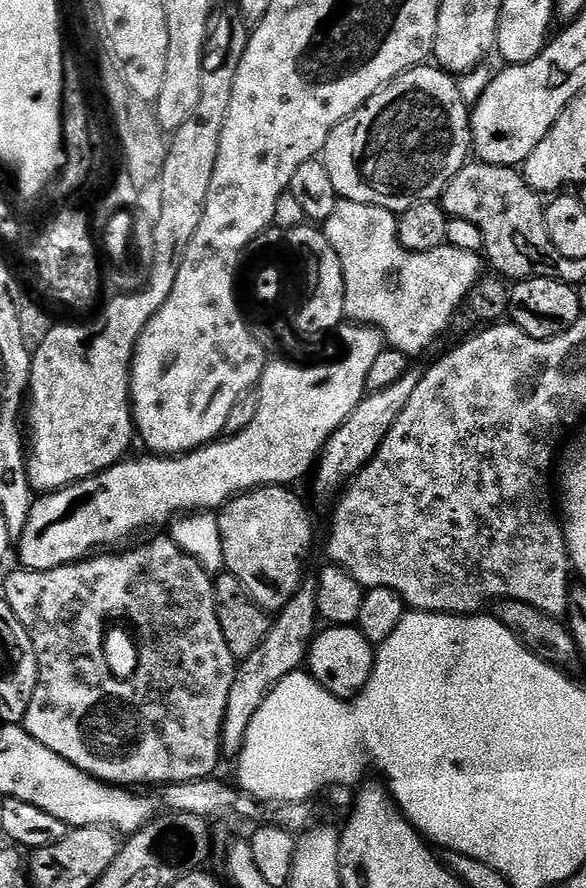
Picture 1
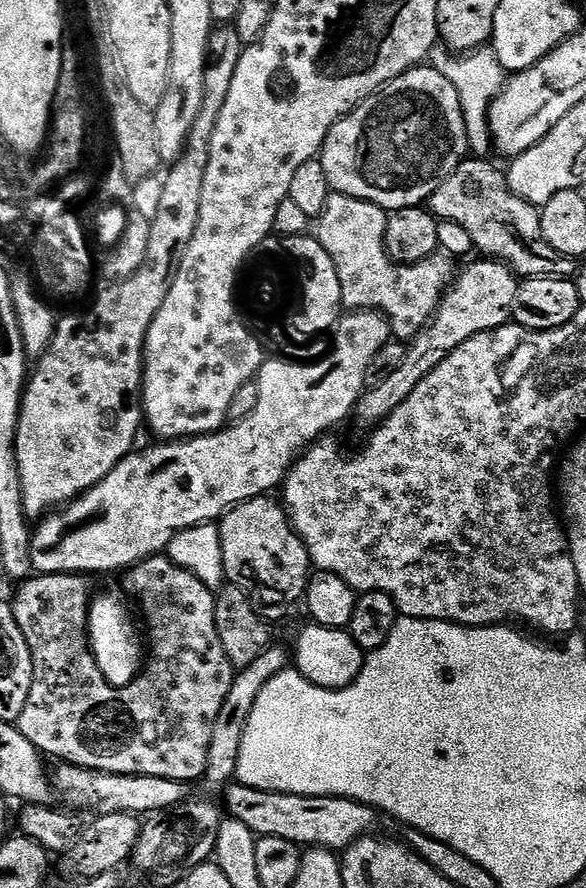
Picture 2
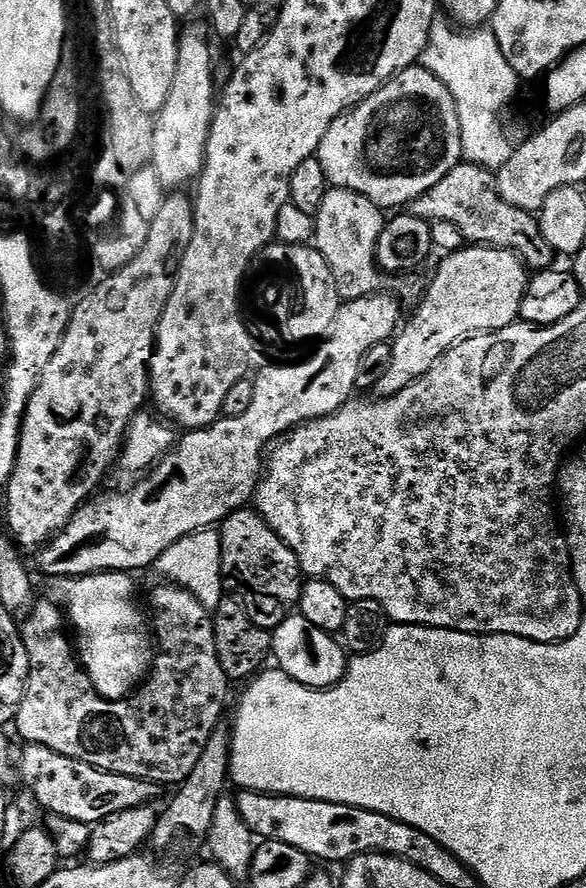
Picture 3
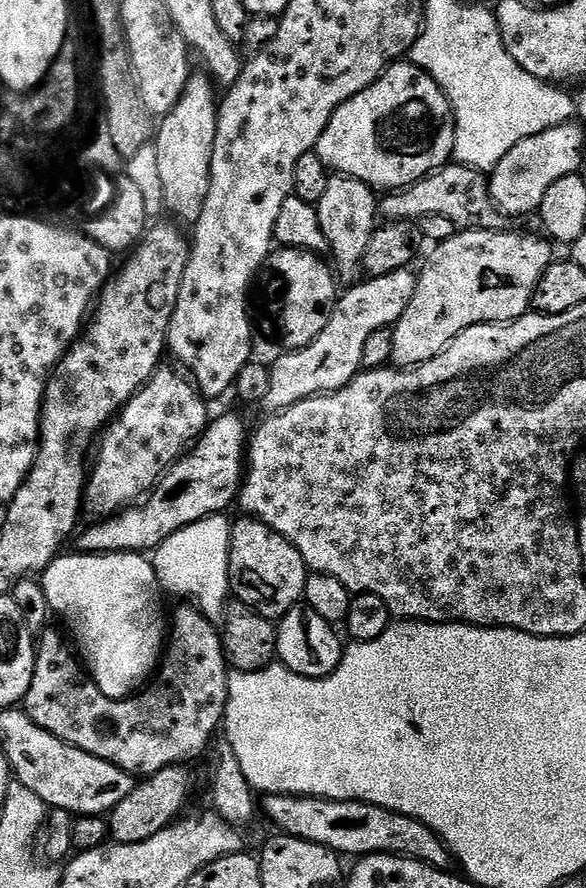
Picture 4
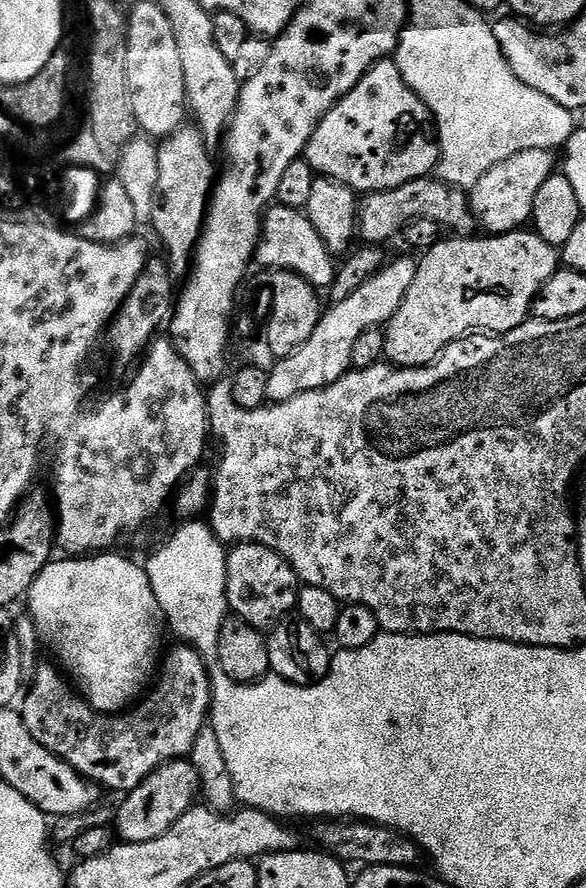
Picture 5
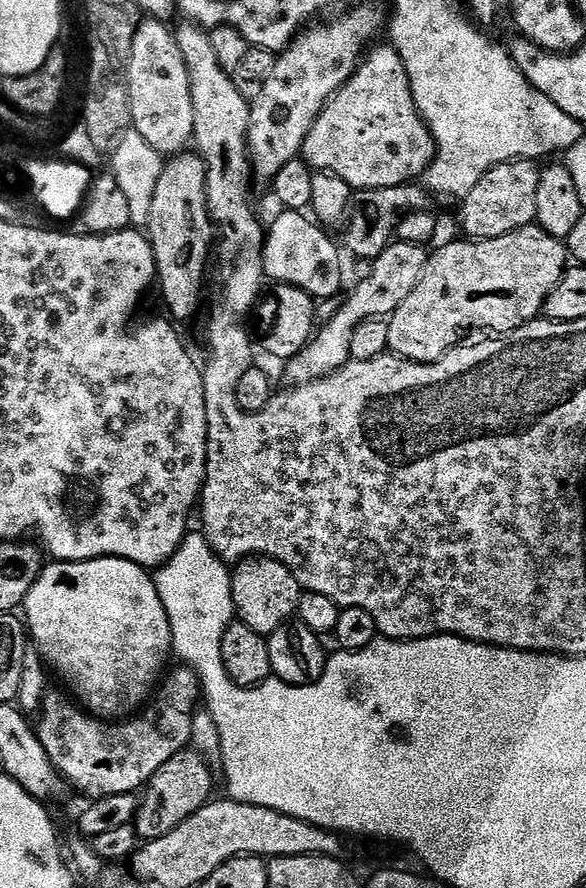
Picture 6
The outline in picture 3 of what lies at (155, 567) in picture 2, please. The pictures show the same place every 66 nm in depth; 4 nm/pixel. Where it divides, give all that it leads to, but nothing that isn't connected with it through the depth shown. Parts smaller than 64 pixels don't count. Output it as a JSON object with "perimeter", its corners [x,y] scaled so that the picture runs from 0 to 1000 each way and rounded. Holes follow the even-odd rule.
{"perimeter":[[[273,655],[273,659],[259,667],[259,689],[266,695],[261,698],[258,695],[256,703],[263,708],[263,725],[270,731],[265,735],[259,751],[249,765],[224,784],[210,788],[183,788],[179,784],[167,782],[167,777],[154,768],[150,756],[137,747],[118,713],[116,716],[109,713],[109,703],[113,707],[111,690],[106,688],[104,681],[94,675],[89,676],[65,677],[49,687],[48,695],[38,698],[38,715],[41,726],[44,727],[44,736],[48,738],[48,767],[41,774],[41,785],[34,792],[34,798],[27,801],[27,810],[24,812],[24,819],[34,823],[36,834],[51,838],[70,838],[99,849],[113,849],[119,854],[138,856],[154,863],[172,865],[183,869],[215,872],[237,878],[258,878],[261,883],[275,885],[285,885],[285,883],[305,885],[312,883],[314,877],[331,867],[331,863],[338,863],[338,854],[345,854],[345,845],[352,845],[352,836],[358,836],[358,827],[365,827],[365,822],[379,813],[381,806],[375,805],[382,802],[382,792],[389,788],[389,774],[392,774],[389,760],[379,755],[379,745],[372,745],[372,732],[369,731],[365,705],[362,704],[363,695],[358,693],[357,685],[338,673],[331,673],[331,669],[324,669],[316,662],[307,661],[305,658]]]}

